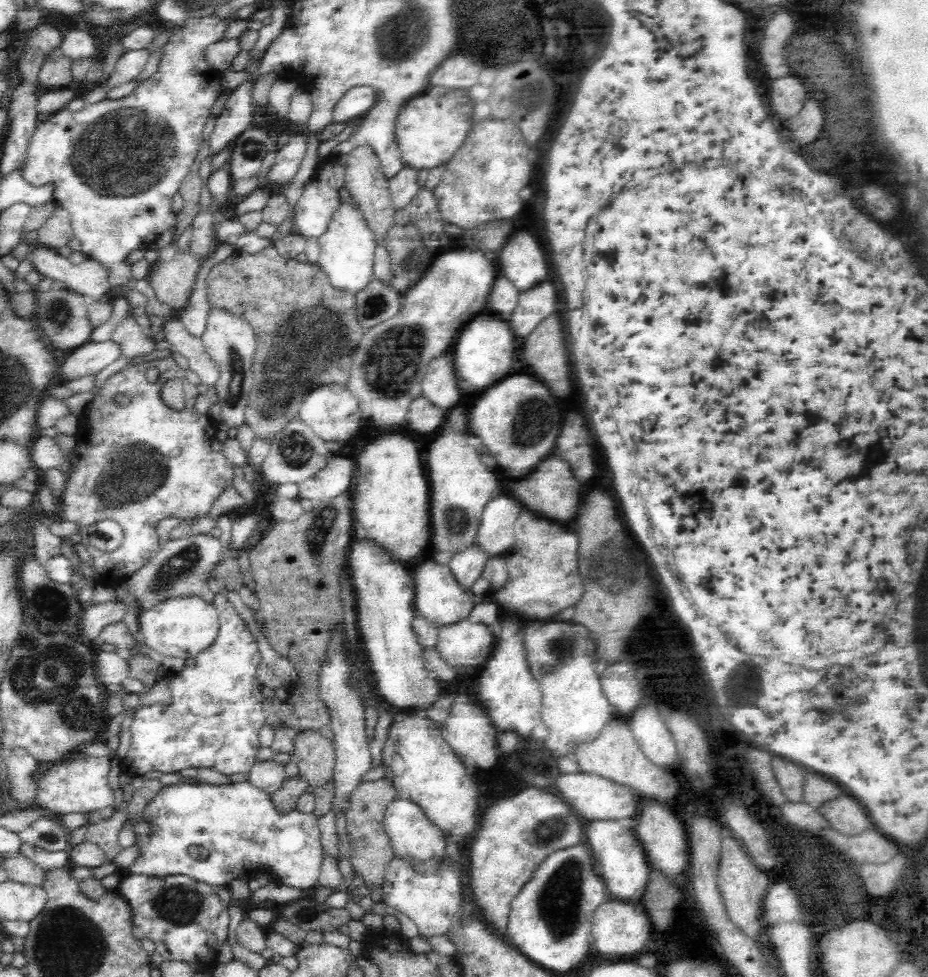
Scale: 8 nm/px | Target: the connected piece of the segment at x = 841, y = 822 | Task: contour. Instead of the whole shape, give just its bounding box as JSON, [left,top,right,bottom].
[817,794,870,834]

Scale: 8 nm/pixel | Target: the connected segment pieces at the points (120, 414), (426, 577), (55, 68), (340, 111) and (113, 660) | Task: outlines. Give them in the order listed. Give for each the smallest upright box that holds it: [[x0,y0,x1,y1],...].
[[60,355,235,584],[414,560,474,627],[37,50,73,92],[333,86,377,123],[94,651,128,688]]

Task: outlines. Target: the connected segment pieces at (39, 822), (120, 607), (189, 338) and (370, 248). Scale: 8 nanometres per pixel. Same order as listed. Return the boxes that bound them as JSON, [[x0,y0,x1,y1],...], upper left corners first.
[[18,817,70,852],[76,601,126,642],[162,318,219,388],[318,200,377,291]]

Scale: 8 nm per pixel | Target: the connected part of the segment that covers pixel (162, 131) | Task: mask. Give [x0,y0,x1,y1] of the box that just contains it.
[21,16,232,286]

